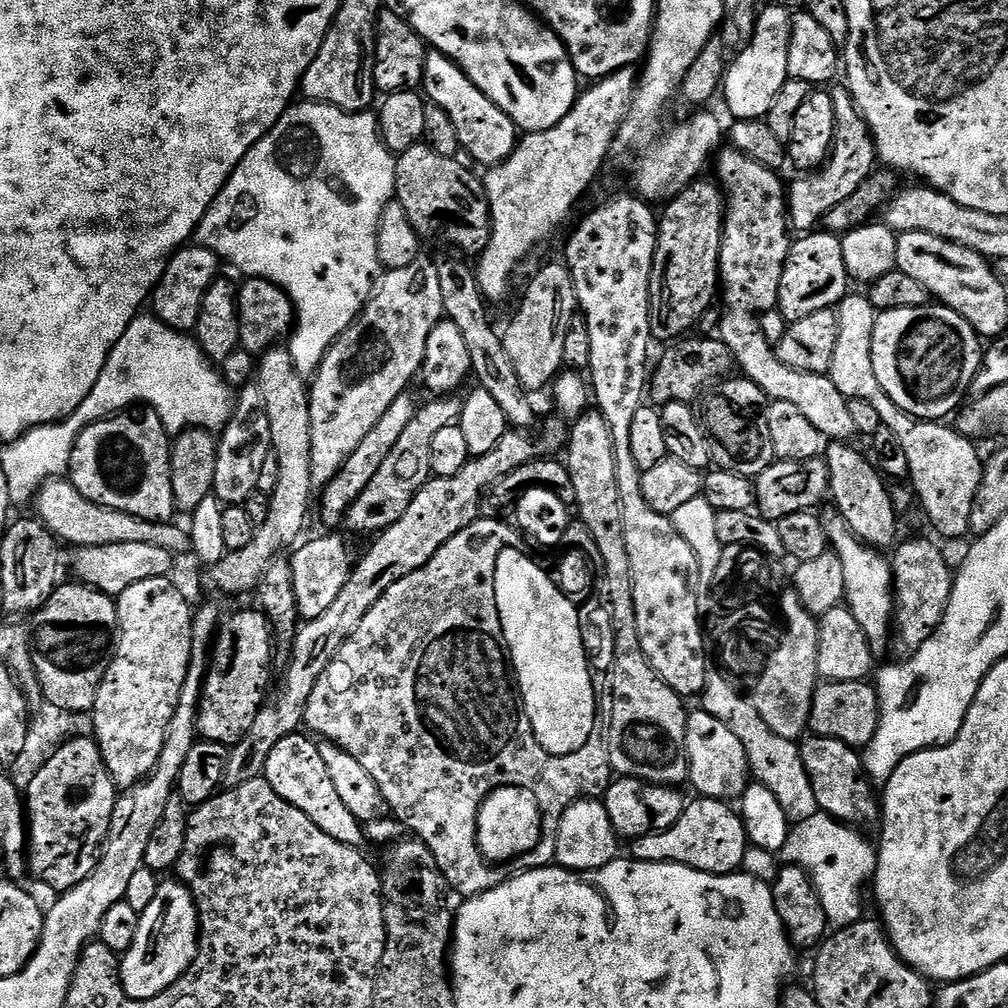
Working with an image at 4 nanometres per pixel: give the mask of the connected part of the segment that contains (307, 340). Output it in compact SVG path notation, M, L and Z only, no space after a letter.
M293 103L284 111L276 125L246 154L244 161L236 167L234 174L196 228L194 240L199 247L211 248L223 263L225 260L226 263L233 264L238 271L245 272L243 274L245 277L274 282L290 297L294 309L294 331L290 336L290 347L298 370L306 378L316 375L324 355L328 353L329 346L356 321L358 314L368 305L368 299L372 297L382 275L382 265L378 258L378 226L384 205L396 195L396 159L392 151L384 145L384 140L380 136L380 121L371 111L344 112L341 108L329 104Z

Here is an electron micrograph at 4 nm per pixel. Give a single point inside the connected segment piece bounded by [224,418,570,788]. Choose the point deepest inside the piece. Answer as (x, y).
(446, 504)

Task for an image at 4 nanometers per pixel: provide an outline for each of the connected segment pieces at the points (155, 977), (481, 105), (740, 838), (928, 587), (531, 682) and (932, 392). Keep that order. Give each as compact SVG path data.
M165 879L158 886L158 894L154 894L154 902L150 902L150 906L146 906L146 910L140 913L138 934L134 937L134 946L130 946L130 950L123 953L122 959L120 960L120 984L123 986L124 992L131 1000L152 1000L158 994L165 992L170 985L178 983L181 976L183 976L192 965L192 959L195 958L198 951L198 937L202 929L200 927L200 913L196 911L196 899L192 896L192 892L188 889L188 885L180 883L179 879L171 879L172 880Z
M435 50L429 51L422 92L431 103L442 106L442 110L450 114L450 122L454 122L454 130L458 130L461 149L469 152L483 166L502 163L516 148L518 129L514 121L498 105L490 102L490 98L486 98L486 94L470 82L467 74L449 56Z
M696 798L684 809L682 818L661 832L651 832L631 841L631 859L655 864L681 864L715 876L729 875L741 867L750 847L741 813L731 803L722 800Z
M924 538L904 543L901 541L895 547L890 563L893 575L893 621L896 638L908 649L906 651L915 652L930 638L930 634L944 617L953 590L954 570L950 568L943 552L932 541Z
M507 552L498 558L494 574L498 614L508 643L520 703L526 710L526 718L530 718L534 734L552 756L569 756L586 746L594 730L598 715L596 684L588 669L590 653L586 647L586 636L576 632L576 612L572 612L572 608L568 608L568 600L564 600L564 596L560 596L560 592L556 592L556 588L552 588L552 584L548 584L548 580L544 580L536 568L532 568L532 559L531 555L516 556L516 552Z
M929 302L920 308L879 313L872 353L874 374L878 374L882 390L886 390L904 412L919 420L940 422L965 403L974 374L978 374L982 340L962 314L939 302Z

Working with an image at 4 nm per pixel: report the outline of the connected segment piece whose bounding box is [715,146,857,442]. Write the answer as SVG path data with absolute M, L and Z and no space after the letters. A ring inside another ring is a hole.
M721 147L715 160L715 179L726 197L719 283L722 300L724 296L724 313L720 316L719 339L732 351L733 361L744 367L743 375L755 382L768 395L769 401L791 402L829 441L851 441L857 431L850 415L849 400L842 390L838 390L830 378L786 366L776 357L774 345L766 342L760 329L760 317L777 307L782 270L794 243L793 237L788 237L786 184L776 177L779 175L773 169L734 147Z

